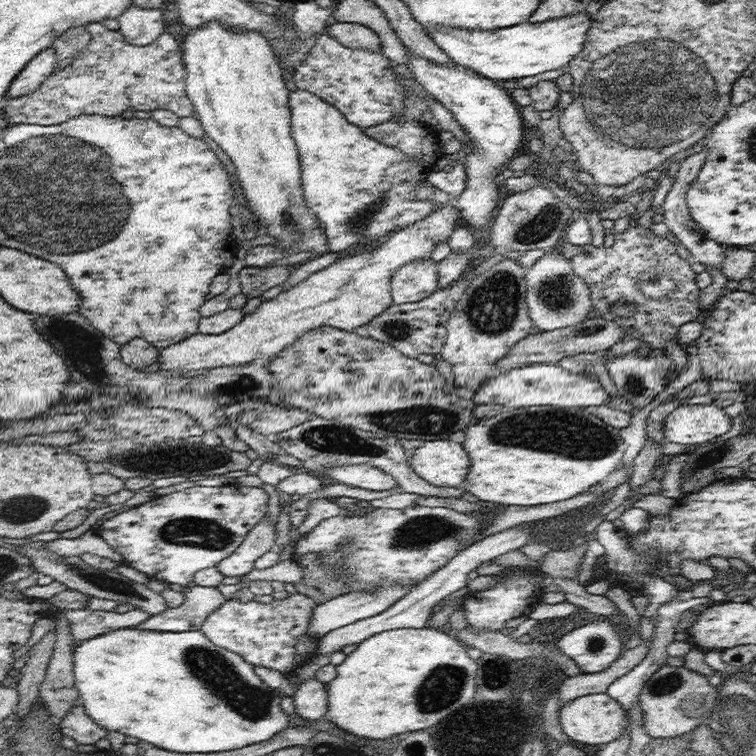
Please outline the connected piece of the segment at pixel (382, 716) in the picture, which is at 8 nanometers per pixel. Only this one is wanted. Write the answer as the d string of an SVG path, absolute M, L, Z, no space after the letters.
M428 626L424 628L401 628L396 630L386 630L384 632L374 634L370 638L364 640L361 644L356 646L356 649L351 652L344 662L337 666L336 678L333 678L327 685L327 697L328 697L328 710L327 716L338 724L340 728L348 730L350 734L356 734L356 736L364 736L364 738L375 738L384 740L384 738L390 738L396 734L402 734L403 732L412 732L417 730L430 730L434 728L444 716L448 716L450 712L454 712L456 708L468 704L472 698L475 697L476 685L475 674L477 671L476 661L468 657L468 646L456 639L450 632L444 630L430 628Z

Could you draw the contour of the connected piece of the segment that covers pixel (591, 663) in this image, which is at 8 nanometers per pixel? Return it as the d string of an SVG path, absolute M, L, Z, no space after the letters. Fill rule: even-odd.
M604 620L573 629L555 647L572 658L584 673L606 670L625 649L612 624Z

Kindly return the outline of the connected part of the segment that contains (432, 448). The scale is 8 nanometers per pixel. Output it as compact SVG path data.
M447 440L426 441L408 457L412 470L434 486L462 486L470 457L463 444Z

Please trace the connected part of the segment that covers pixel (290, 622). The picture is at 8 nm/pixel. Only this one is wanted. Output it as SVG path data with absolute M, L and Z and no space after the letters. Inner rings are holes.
M295 591L288 600L274 599L266 604L260 604L254 599L242 602L230 598L218 610L208 615L201 629L210 642L239 654L250 664L290 672L303 664L294 664L294 657L298 656L294 647L298 640L307 634L309 620L316 605L317 602L313 598ZM256 604L260 606L260 610L256 610ZM258 620L260 626L256 626Z

